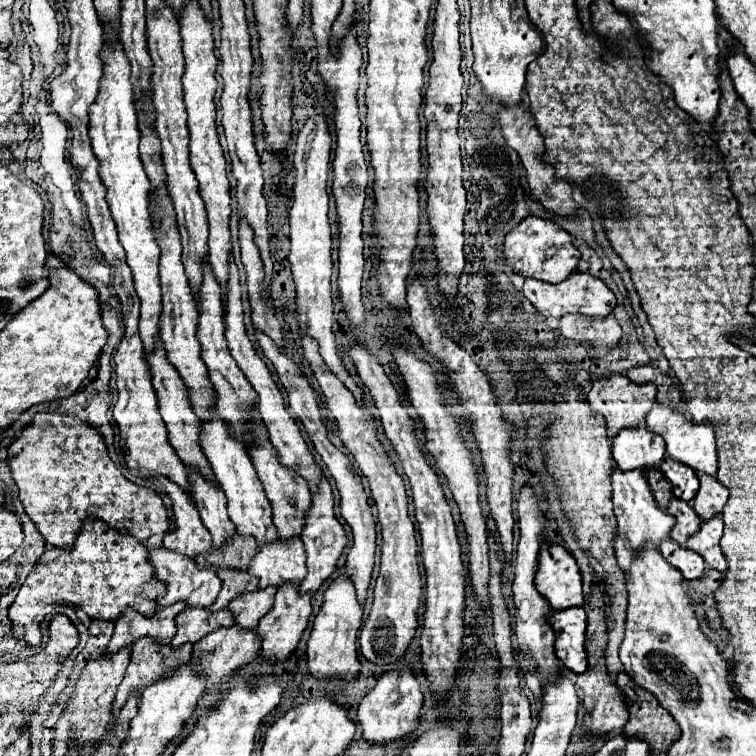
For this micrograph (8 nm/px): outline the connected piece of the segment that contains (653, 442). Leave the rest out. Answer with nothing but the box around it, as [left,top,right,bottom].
[612,429,664,471]

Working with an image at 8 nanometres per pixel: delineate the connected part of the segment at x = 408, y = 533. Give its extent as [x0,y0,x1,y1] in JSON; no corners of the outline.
[302,335,422,665]

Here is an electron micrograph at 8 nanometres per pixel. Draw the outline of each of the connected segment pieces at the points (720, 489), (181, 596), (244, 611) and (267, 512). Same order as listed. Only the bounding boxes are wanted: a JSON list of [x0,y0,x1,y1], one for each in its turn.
[[692,473,728,521],[148,547,222,607],[230,585,276,625],[200,405,276,541]]

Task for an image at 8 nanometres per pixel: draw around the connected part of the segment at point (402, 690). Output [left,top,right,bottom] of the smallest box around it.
[358,667,422,743]

